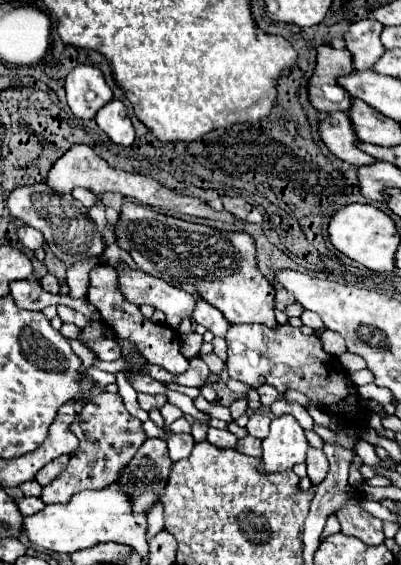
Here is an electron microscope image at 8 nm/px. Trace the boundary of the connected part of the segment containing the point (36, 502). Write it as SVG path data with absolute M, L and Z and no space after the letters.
M24 496L24 498L18 498L16 504L18 504L18 508L20 508L20 512L24 516L32 516L32 514L38 514L38 512L44 510L44 502L40 498L28 498L28 496Z

